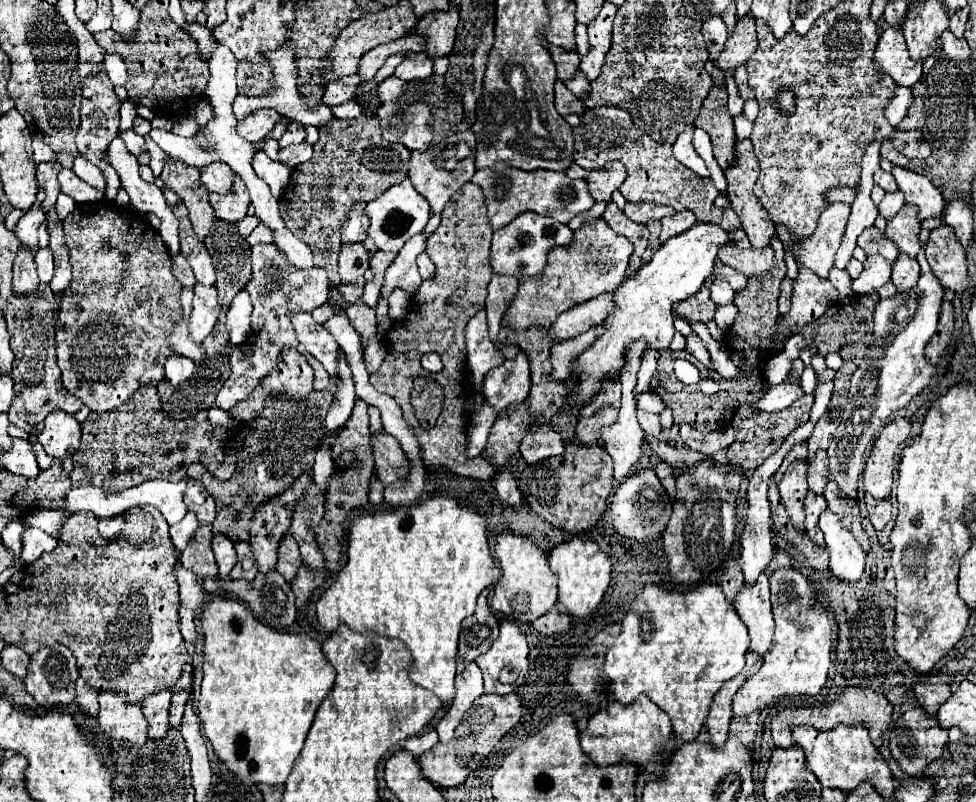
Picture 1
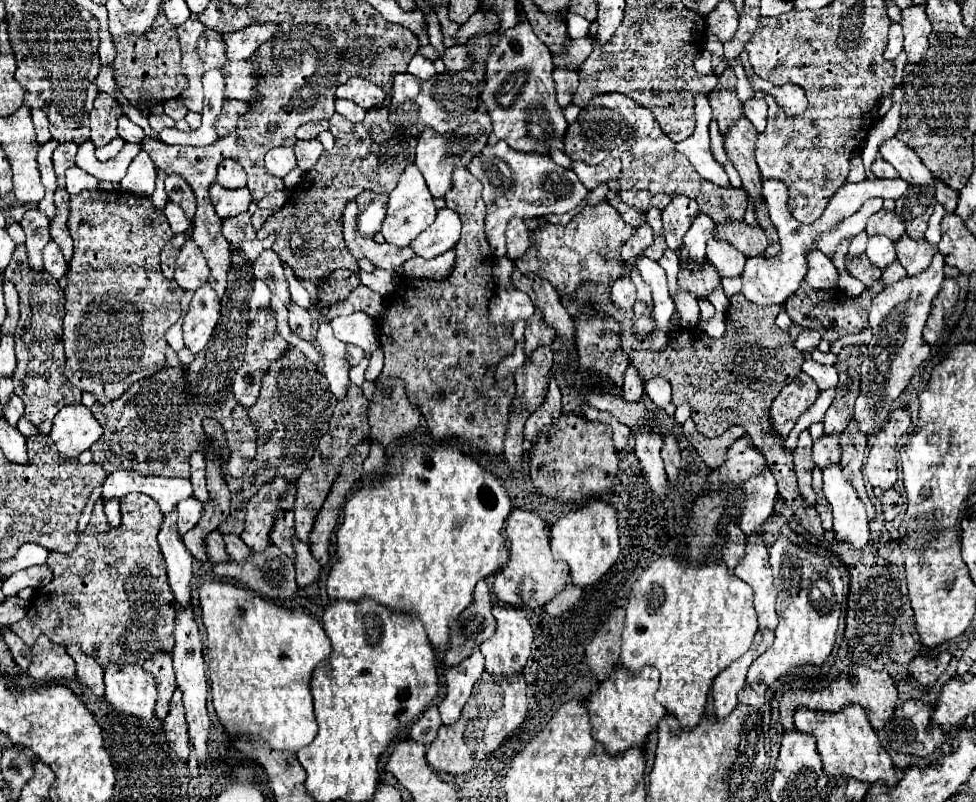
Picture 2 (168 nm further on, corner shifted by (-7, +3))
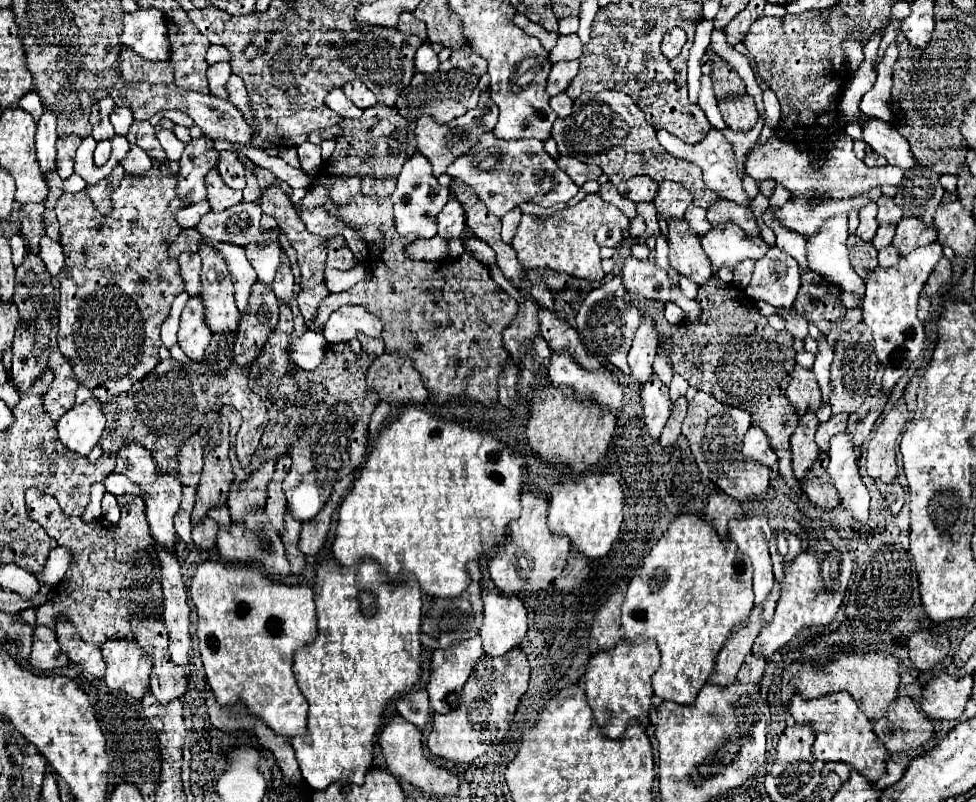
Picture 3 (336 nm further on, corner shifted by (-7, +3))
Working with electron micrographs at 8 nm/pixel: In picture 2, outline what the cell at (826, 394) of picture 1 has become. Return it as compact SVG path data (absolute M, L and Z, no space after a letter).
M806 359L804 365L802 365L802 371L808 373L816 381L818 391L826 391L826 389L838 385L838 373L836 373L836 369L820 365L814 359Z

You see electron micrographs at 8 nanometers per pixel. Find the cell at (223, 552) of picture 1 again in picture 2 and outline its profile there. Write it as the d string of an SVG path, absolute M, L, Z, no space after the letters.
M212 531L204 543L206 543L206 551L208 551L212 563L228 563L230 561L230 555L226 551L226 543L224 543L220 531Z

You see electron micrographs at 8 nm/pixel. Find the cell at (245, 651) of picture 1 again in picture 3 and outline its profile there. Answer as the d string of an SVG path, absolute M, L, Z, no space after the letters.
M204 561L198 565L196 575L192 577L190 597L198 615L198 641L206 669L206 681L210 689L214 689L216 701L220 705L234 705L242 701L248 711L262 717L272 731L280 735L304 735L308 701L296 685L292 673L292 655L296 649L312 643L316 637L312 589L308 585L286 585L278 579L272 579L264 569Z

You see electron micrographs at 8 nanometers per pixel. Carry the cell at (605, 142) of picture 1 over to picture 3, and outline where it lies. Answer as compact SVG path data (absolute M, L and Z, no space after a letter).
M598 91L598 93L582 93L574 99L572 113L564 119L556 119L552 127L552 137L558 145L560 155L576 157L582 163L602 167L604 175L612 185L620 185L626 177L634 175L650 175L656 183L666 179L676 181L690 189L694 205L708 209L712 203L718 201L716 193L710 191L702 181L702 171L684 159L676 159L662 145L654 135L654 127L646 123L644 113L632 103L632 99L622 91Z

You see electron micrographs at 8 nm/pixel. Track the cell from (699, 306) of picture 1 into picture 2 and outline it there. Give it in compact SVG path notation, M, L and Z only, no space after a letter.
M706 263L700 271L690 271L686 265L682 265L678 273L678 285L684 291L692 291L698 299L708 299L710 291L720 287L720 277L710 263Z

